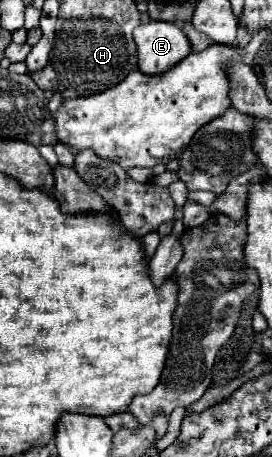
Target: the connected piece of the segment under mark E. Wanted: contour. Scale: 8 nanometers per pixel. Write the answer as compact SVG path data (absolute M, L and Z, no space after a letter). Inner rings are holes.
M152 20L134 30L138 46L138 68L146 74L160 74L186 58L192 48L182 28L174 22Z

